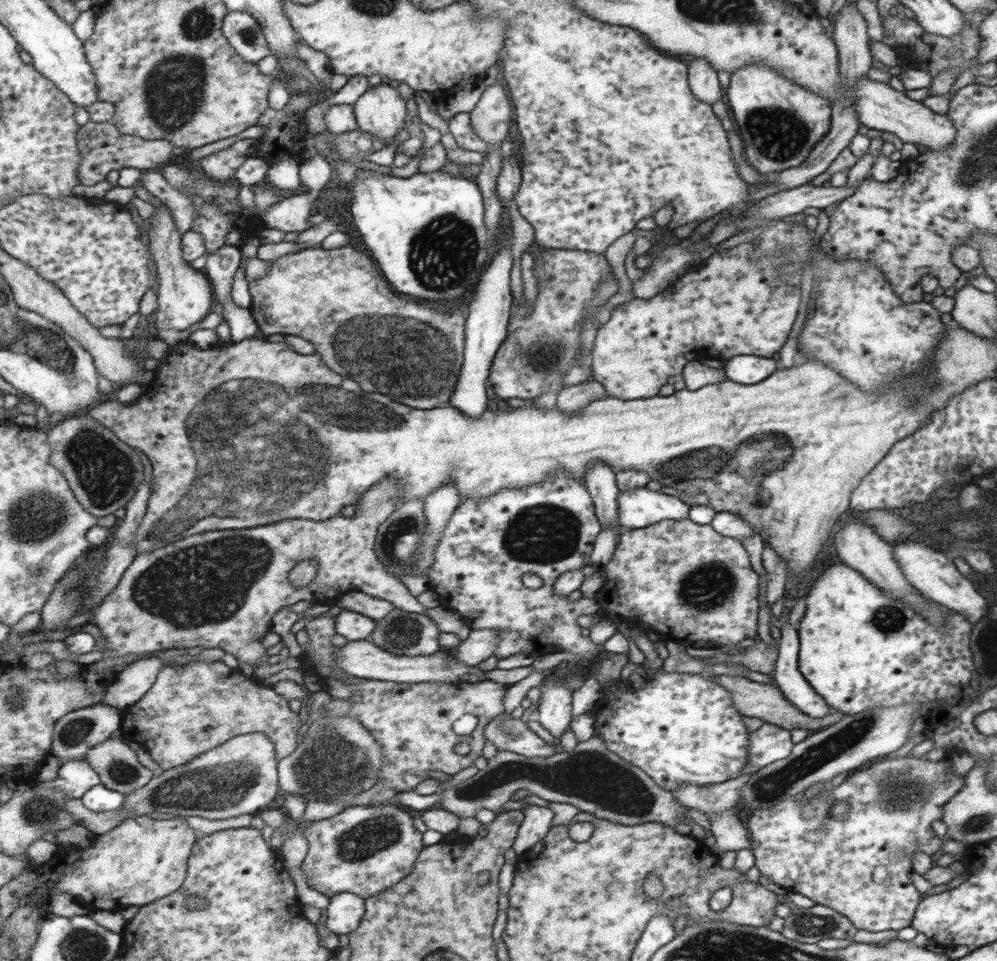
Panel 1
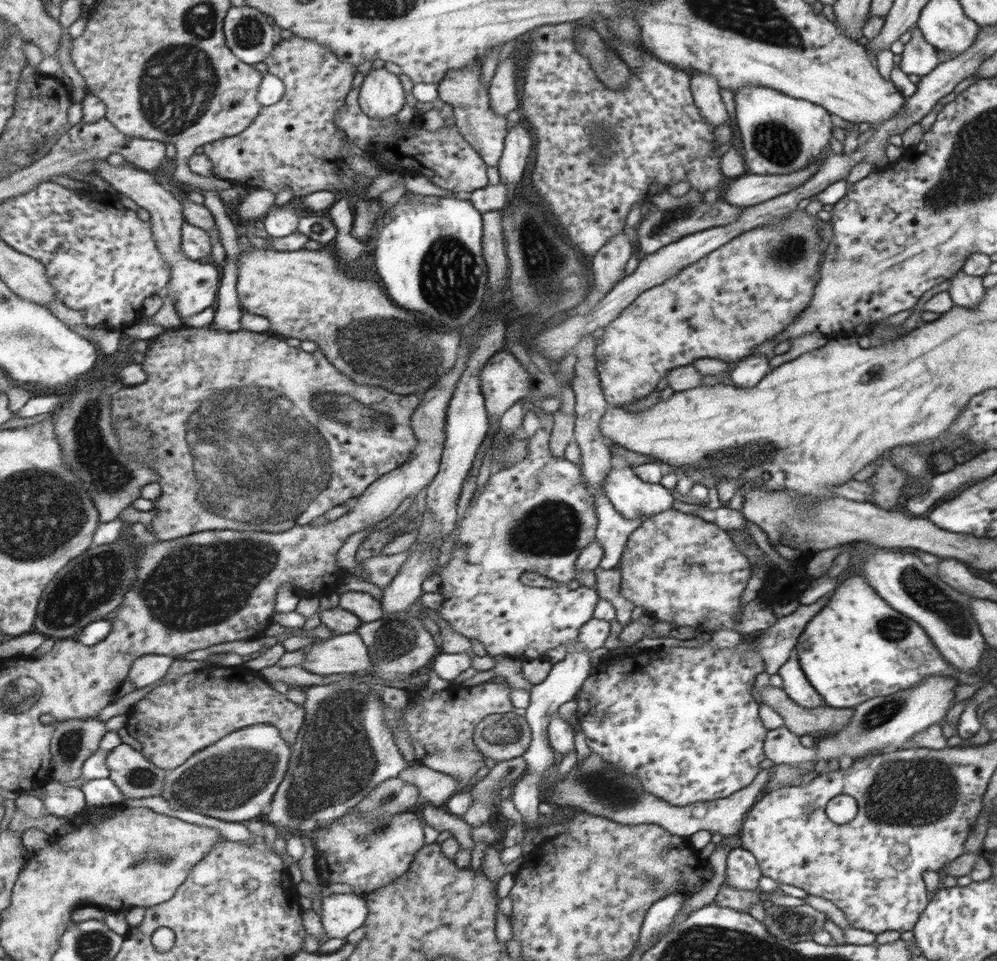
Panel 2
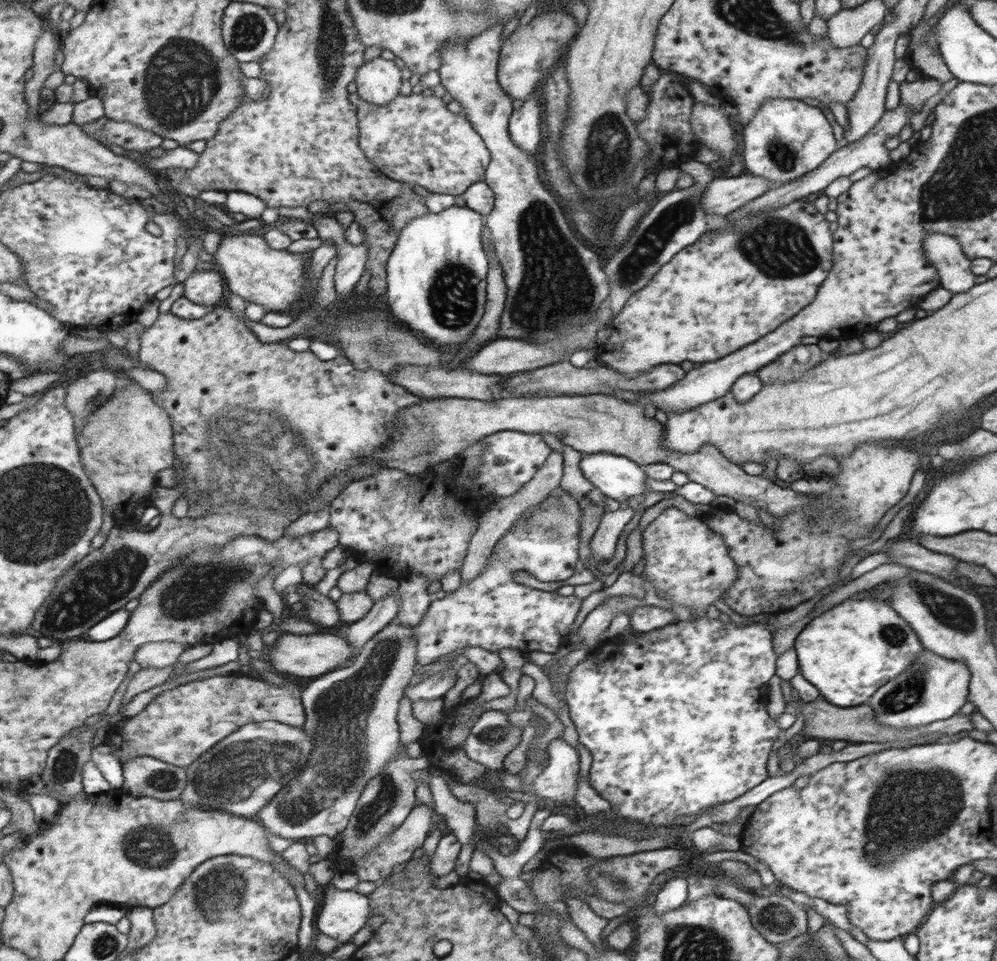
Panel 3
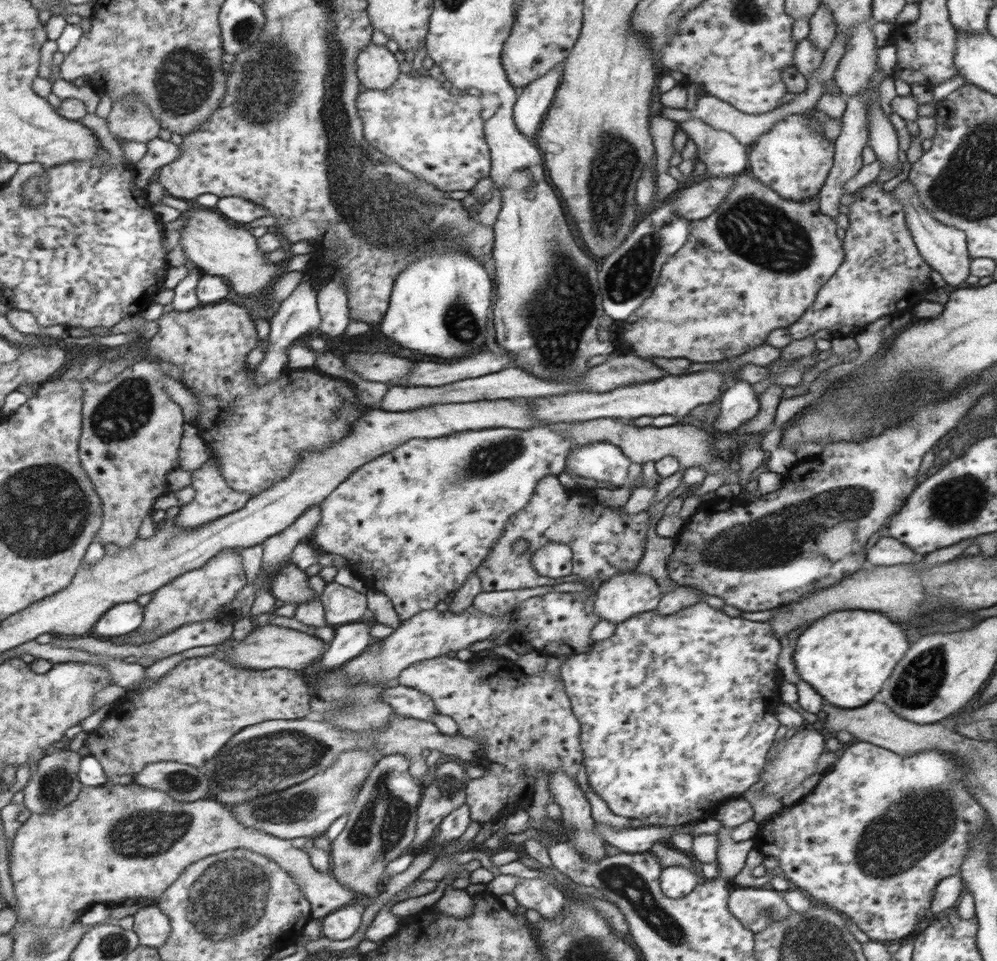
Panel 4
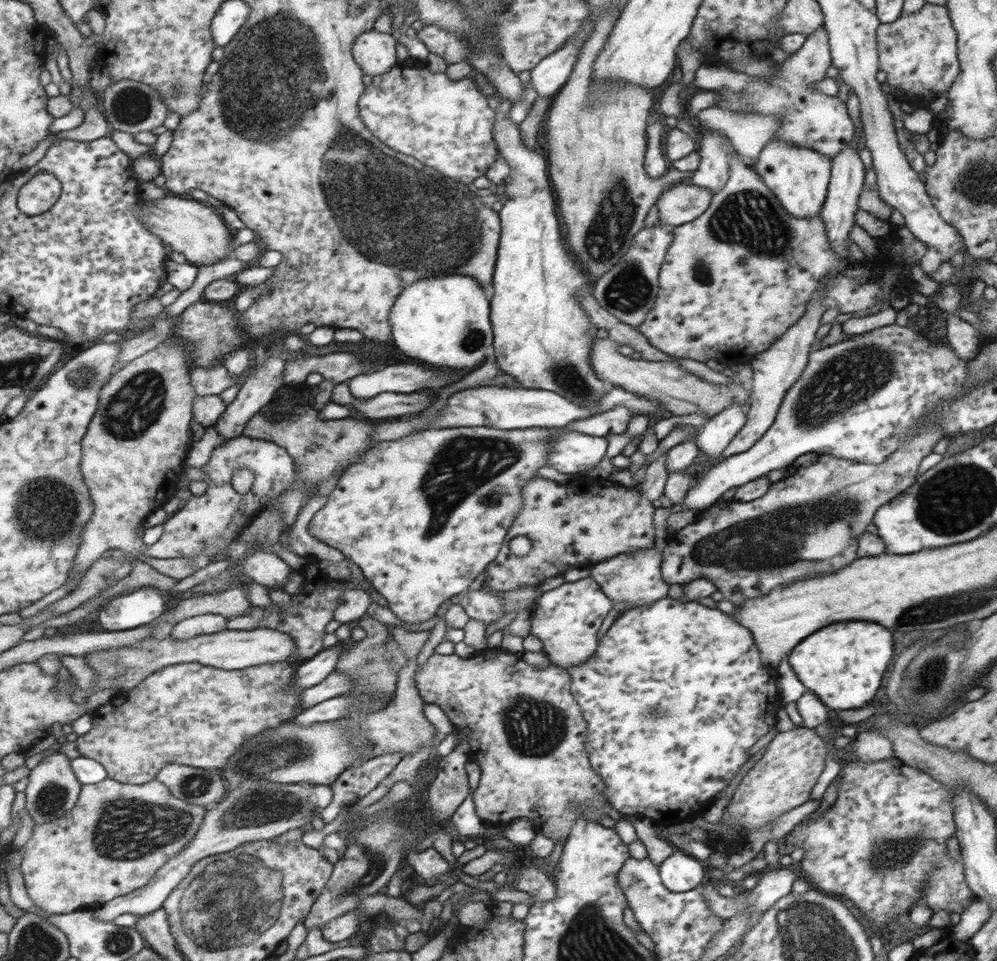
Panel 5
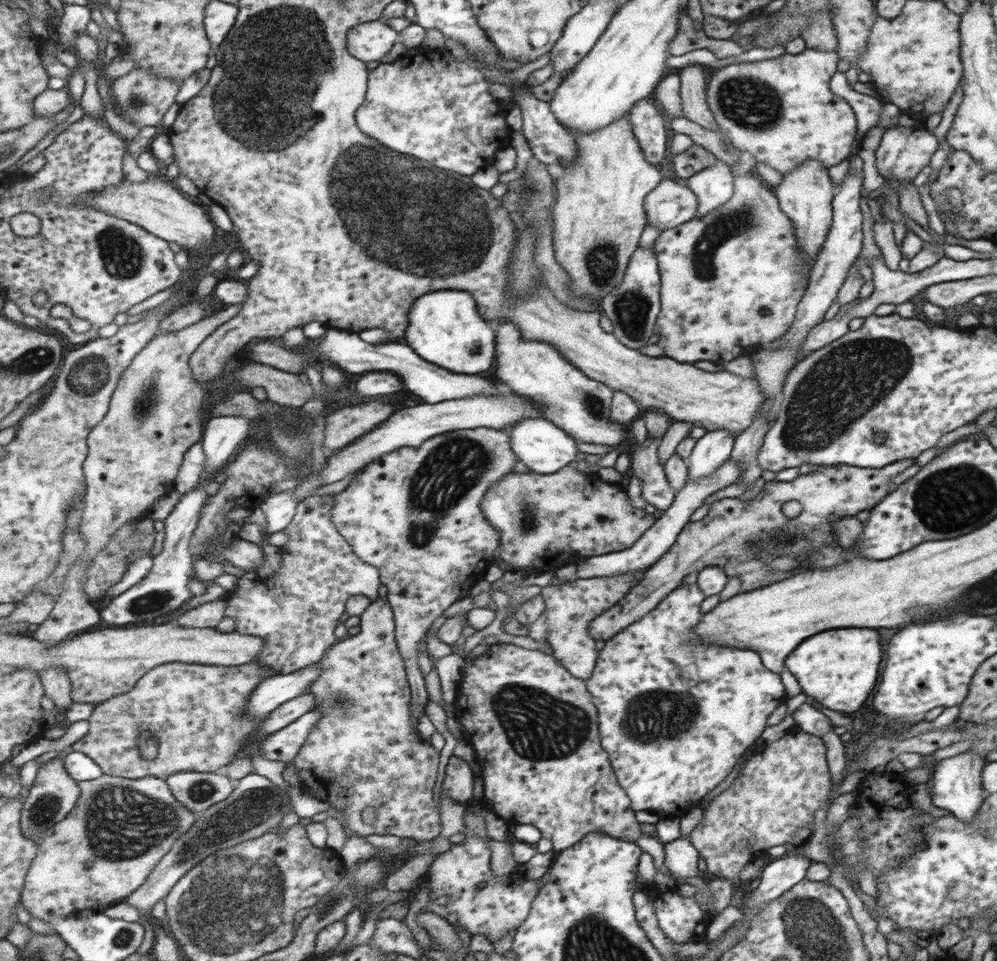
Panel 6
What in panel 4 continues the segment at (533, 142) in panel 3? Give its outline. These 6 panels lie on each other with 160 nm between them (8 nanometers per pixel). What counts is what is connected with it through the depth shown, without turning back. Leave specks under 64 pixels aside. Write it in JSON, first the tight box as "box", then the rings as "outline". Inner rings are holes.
{"box":[515,66,562,137],"outline":[[[557,66],[522,90],[515,105],[515,120],[524,136],[536,137],[562,83],[562,75],[562,66]]]}

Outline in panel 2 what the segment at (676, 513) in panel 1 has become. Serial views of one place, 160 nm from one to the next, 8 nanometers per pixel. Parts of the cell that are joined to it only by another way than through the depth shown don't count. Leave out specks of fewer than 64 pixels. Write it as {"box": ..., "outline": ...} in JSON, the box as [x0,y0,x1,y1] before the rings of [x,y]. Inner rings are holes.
{"box":[603,466,675,518],"outline":[[[632,466],[611,468],[604,479],[603,490],[624,518],[656,516],[672,509],[675,502],[671,490],[660,483],[644,482]]]}

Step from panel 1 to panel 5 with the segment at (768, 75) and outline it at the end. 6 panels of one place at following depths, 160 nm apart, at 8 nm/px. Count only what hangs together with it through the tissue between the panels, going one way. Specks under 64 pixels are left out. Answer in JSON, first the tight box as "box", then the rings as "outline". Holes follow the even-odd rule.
{"box":[753,141,830,218],"outline":[[[768,141],[753,166],[767,186],[775,193],[783,207],[795,218],[822,218],[821,210],[826,204],[830,158],[810,148],[790,146],[784,141]]]}

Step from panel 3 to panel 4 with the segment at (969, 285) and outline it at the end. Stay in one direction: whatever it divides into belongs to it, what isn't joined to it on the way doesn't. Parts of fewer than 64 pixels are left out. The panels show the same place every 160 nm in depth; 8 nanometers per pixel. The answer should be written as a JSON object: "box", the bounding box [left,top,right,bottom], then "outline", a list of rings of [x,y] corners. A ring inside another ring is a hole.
{"box":[892,179,972,286],"outline":[[[910,179],[902,181],[892,193],[903,204],[907,213],[907,226],[911,229],[911,235],[915,245],[920,249],[920,254],[923,254],[924,262],[941,274],[947,284],[952,286],[962,284],[971,274],[972,258],[967,251],[967,234],[963,230],[945,226],[936,220],[935,216],[926,209],[926,206],[923,206],[922,199],[919,198],[918,191],[915,190],[914,182],[911,182]]]}

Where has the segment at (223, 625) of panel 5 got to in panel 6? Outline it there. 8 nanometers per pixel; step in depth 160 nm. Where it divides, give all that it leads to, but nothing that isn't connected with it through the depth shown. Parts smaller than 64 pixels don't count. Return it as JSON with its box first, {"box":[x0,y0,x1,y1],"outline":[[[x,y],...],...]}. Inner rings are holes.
{"box":[175,600,229,629],"outline":[[[227,600],[208,602],[185,612],[175,621],[182,625],[182,627],[187,628],[215,629],[224,622],[224,618],[227,616],[228,606],[229,602]]]}

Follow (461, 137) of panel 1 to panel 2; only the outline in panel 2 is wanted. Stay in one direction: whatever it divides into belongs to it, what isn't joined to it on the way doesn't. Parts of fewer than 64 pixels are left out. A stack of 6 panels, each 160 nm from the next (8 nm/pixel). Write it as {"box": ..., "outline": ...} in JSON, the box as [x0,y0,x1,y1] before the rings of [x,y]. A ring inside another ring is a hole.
{"box":[438,60,507,167],"outline":[[[480,60],[472,66],[449,70],[439,83],[438,103],[452,105],[456,128],[459,128],[463,137],[472,144],[472,148],[483,156],[487,166],[498,167],[503,158],[503,150],[506,148],[507,120],[506,117],[496,115],[491,107],[489,87],[484,87],[481,80],[483,62],[484,60]]]}

